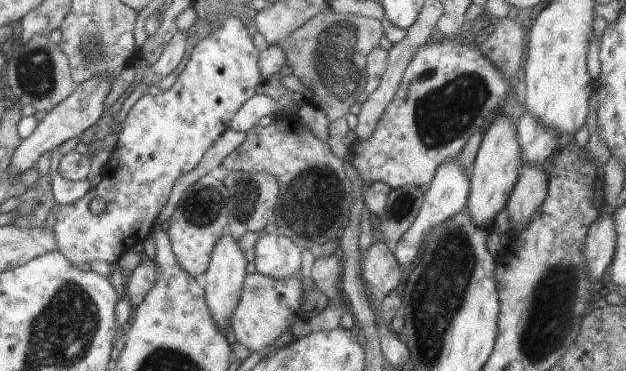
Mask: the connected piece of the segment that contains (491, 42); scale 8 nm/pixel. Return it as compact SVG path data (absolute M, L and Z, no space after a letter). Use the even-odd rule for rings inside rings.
M504 18L494 21L496 28L486 41L480 45L479 50L492 63L496 63L508 80L521 73L520 61L524 47L527 46L526 32L524 27L518 23L518 19Z

